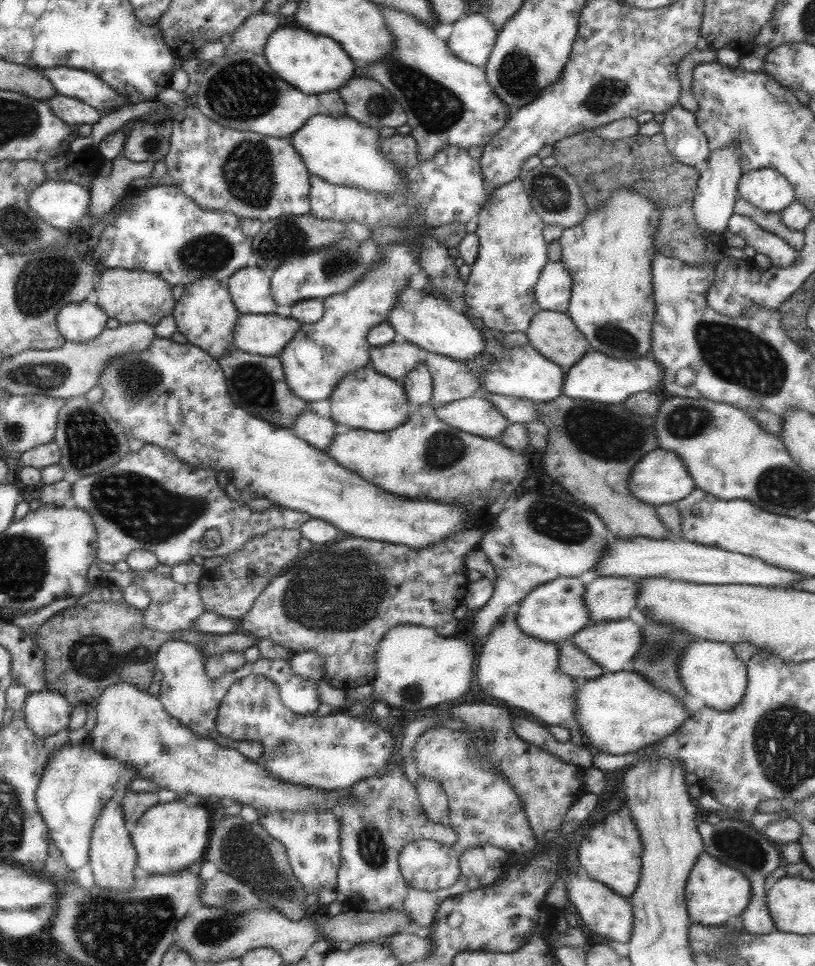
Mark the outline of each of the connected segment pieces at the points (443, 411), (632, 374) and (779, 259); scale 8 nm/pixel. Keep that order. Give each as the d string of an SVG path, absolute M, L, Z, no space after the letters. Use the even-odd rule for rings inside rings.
M479 389L472 396L434 408L434 412L448 426L496 441L509 422L483 394Z
M587 352L574 366L565 371L563 394L568 398L614 405L642 391L659 392L663 370L650 356L628 360L612 358L601 352Z
M732 214L728 220L727 231L740 237L746 245L754 248L771 260L771 265L779 268L793 266L799 257L798 252L780 236L763 230L760 225L740 214Z

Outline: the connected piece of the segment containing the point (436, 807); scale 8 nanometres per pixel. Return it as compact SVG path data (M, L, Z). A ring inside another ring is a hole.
M420 777L416 784L417 797L427 820L440 824L442 812L448 809L448 795L440 784L432 779Z

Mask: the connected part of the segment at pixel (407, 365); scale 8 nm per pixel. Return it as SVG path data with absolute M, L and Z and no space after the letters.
M394 342L382 347L369 346L370 364L376 372L400 381L421 362L426 360L427 352L406 342Z

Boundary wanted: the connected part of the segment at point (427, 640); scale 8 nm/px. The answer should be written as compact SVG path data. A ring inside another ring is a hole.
M395 626L384 634L375 654L376 674L370 685L374 688L372 700L416 712L420 708L429 709L436 704L443 707L444 704L450 705L470 698L470 692L475 688L471 685L476 660L474 653L472 645L462 638L443 637L425 626Z

